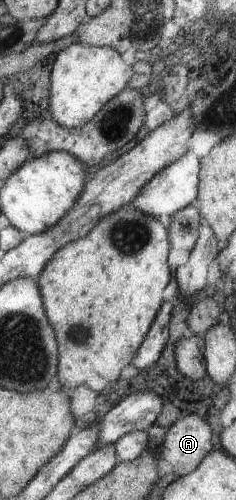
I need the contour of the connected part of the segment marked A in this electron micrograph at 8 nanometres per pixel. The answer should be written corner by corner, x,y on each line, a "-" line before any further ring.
199,414
177,419
170,426
161,445
161,457
173,467
178,477
194,472
213,451
213,428

